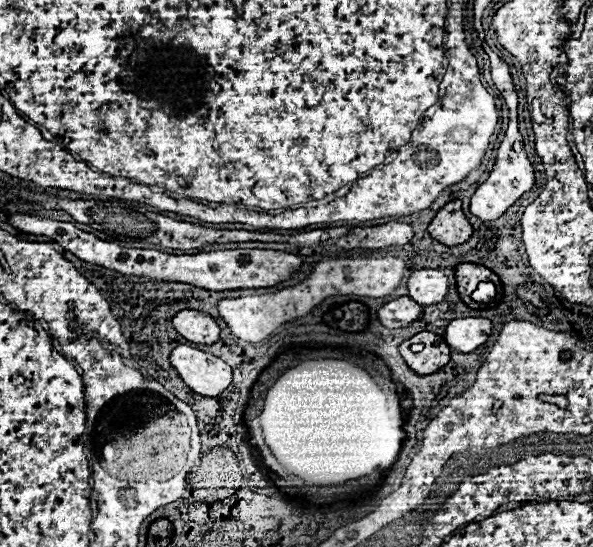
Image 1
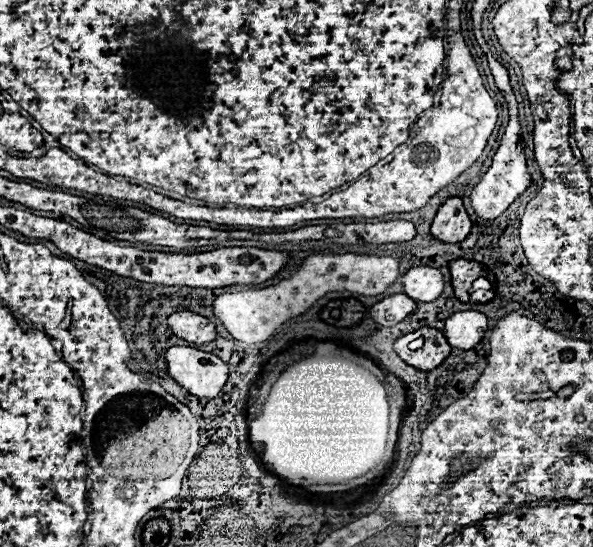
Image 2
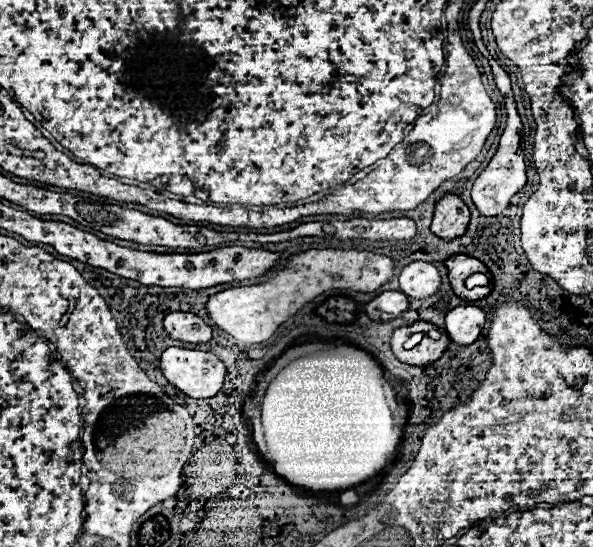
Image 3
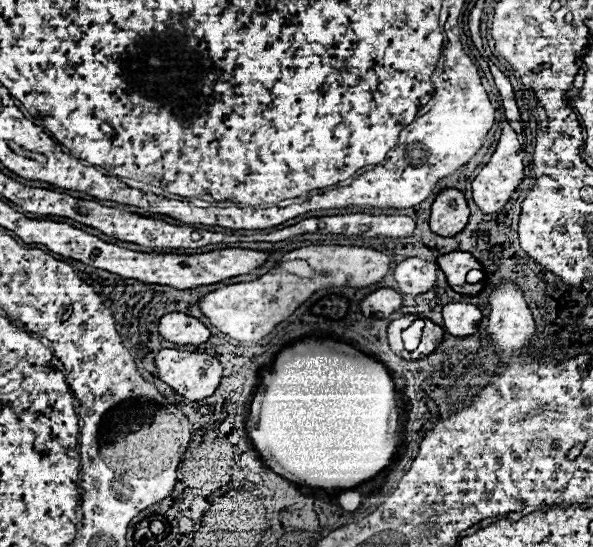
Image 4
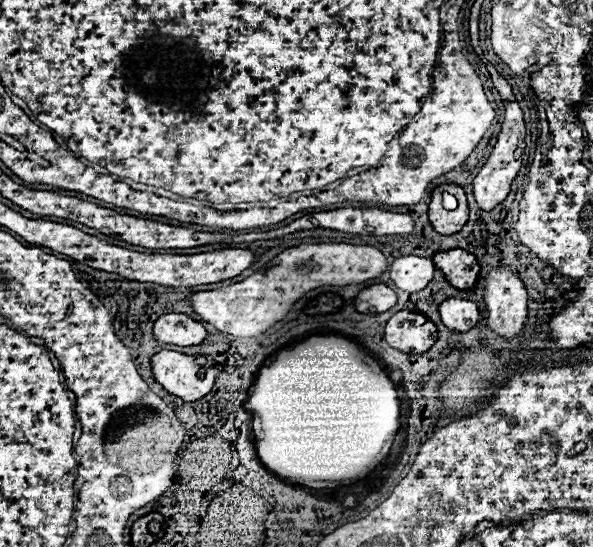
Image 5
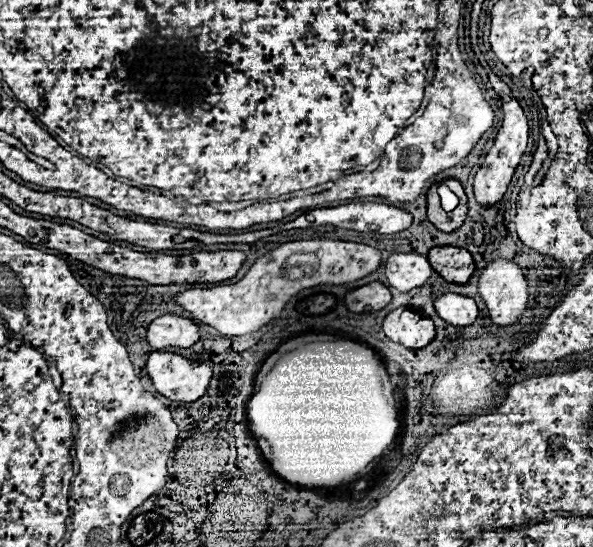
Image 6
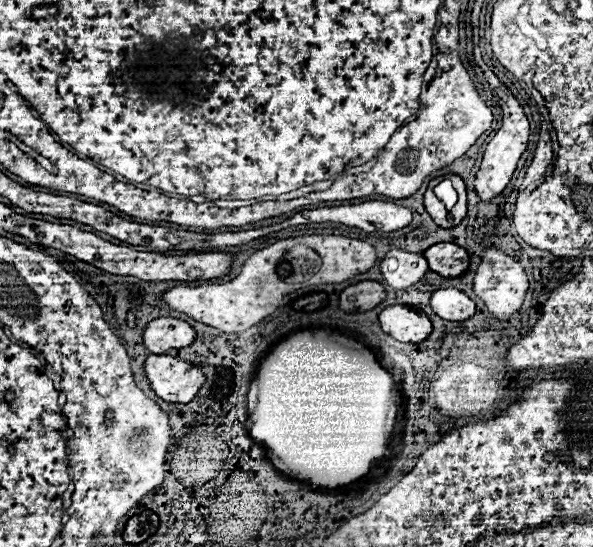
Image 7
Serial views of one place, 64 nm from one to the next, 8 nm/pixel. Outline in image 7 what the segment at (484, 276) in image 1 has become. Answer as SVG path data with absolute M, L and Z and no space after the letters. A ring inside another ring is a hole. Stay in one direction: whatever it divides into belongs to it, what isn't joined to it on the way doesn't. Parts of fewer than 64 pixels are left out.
M436 244L424 252L424 258L428 260L430 270L444 278L458 278L470 266L468 252L464 252L464 248L456 248L456 244Z

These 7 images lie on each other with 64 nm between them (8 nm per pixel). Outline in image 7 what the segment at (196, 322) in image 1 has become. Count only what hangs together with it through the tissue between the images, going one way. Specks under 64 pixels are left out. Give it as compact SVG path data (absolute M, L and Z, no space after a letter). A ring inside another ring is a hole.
M156 318L144 328L144 346L152 354L166 354L170 348L186 348L196 340L196 332L184 320Z

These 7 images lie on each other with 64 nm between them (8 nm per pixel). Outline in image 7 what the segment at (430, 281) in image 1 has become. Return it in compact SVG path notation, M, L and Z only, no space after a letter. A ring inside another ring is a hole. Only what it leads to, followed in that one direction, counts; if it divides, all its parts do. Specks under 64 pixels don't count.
M390 250L380 264L380 272L392 288L408 290L412 284L424 278L424 274L428 272L428 262L422 254Z

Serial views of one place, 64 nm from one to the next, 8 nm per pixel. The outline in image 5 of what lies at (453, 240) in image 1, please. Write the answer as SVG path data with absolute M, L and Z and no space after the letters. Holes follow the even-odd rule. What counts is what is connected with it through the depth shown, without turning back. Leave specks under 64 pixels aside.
M442 184L442 186L434 188L428 216L430 216L430 222L432 222L436 232L456 234L468 222L468 204L466 204L464 190L458 184ZM442 192L450 192L458 198L458 208L456 210L446 210L442 206Z

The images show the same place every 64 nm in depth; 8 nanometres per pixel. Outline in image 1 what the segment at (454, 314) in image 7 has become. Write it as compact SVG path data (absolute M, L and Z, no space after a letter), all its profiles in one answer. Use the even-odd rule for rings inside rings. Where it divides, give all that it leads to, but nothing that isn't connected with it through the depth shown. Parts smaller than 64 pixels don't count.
M466 316L452 320L446 328L444 338L452 350L460 354L470 354L476 348L480 348L490 334L492 334L492 324L488 318Z

